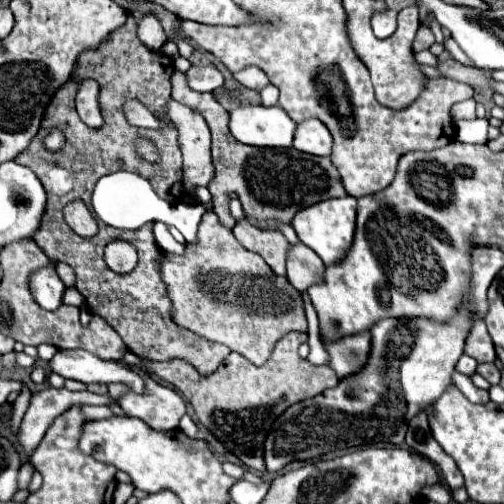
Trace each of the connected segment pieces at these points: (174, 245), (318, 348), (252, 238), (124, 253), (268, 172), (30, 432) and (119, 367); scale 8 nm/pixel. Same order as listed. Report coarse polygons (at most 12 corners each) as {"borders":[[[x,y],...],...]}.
{"borders":[[[157,222],[157,244],[163,252],[185,252],[163,222]],[[307,302],[309,320],[309,346],[311,352],[307,360],[315,364],[329,364],[329,352],[319,340],[317,316],[309,302]],[[245,218],[233,234],[285,276],[291,244],[279,230],[261,230]],[[114,240],[105,247],[111,270],[125,274],[135,268],[137,251]],[[173,72],[173,100],[209,124],[215,178],[241,206],[279,206],[283,224],[347,196],[329,156],[257,148],[229,112]],[[49,387],[31,398],[19,442],[27,456],[73,406],[118,404],[103,394]],[[59,350],[49,370],[83,384],[121,382],[137,392],[129,366],[85,350]]]}

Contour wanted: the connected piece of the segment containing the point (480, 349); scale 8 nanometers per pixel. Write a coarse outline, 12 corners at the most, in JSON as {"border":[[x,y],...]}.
{"border":[[473,316],[465,354],[481,362],[495,362],[495,346],[485,322]]}

